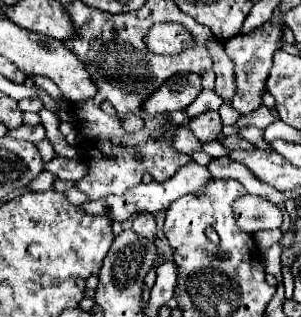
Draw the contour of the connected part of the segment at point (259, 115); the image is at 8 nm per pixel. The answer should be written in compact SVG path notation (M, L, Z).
M263 105L260 109L246 115L246 117L240 117L234 125L226 127L226 135L238 135L238 129L248 127L249 125L265 129L268 125L278 119L280 118L275 109L269 109Z

